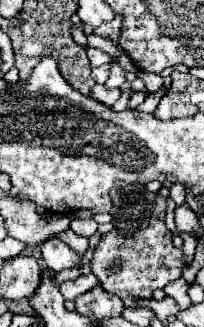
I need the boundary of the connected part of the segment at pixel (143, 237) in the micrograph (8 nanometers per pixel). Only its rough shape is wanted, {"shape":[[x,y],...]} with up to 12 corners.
{"shape":[[163,220],[103,234],[91,258],[127,308],[181,276]]}

